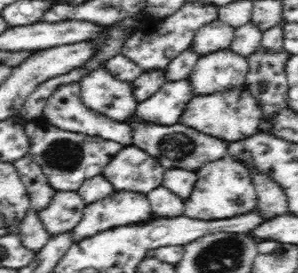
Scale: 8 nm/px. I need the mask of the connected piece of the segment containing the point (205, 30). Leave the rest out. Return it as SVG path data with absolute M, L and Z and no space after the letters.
M218 18L202 25L195 33L190 43L190 50L197 56L205 56L227 49L234 38L234 28Z

